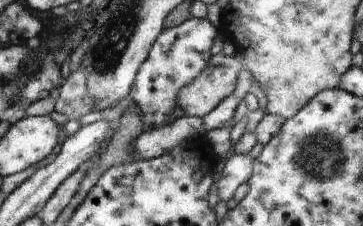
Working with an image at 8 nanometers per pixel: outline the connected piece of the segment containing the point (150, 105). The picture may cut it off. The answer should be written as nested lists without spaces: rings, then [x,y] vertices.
[[[192,16],[178,26],[163,29],[152,44],[148,58],[139,68],[135,84],[129,92],[141,111],[144,129],[159,129],[178,119],[174,115],[174,108],[179,106],[179,92],[192,84],[207,68],[212,60],[210,47],[214,44],[217,32],[208,18],[197,19]]]

